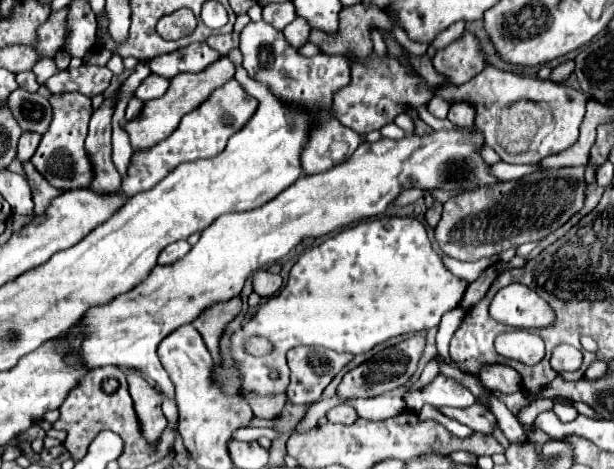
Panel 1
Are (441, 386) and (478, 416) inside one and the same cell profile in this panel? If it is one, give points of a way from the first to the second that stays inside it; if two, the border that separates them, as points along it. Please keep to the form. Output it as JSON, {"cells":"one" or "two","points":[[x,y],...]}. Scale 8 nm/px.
{"cells":"two","points":[[436,407],[450,406],[455,408],[466,408],[467,406],[476,404],[477,402]]}

